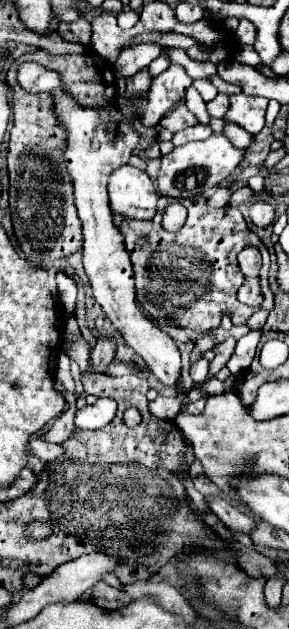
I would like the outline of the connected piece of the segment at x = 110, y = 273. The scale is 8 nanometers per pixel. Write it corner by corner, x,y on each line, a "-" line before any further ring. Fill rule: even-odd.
25,62
17,70
17,82
23,88
32,89
34,93
49,92
55,94
55,112
63,120
67,130
67,150
65,150
65,166
73,178
75,206
79,210
79,218
83,222
83,264
85,272
91,280
93,298
101,304
105,314
111,318
113,326
119,330
123,340
147,362
149,370
163,382
165,386
175,386
181,378
181,356
177,344
159,330
155,322
151,322
135,302
135,286
133,286
133,270
131,260
127,256
123,234
113,222
113,212
109,208
107,198
107,180
111,172
119,166
125,166
131,158
131,150
139,142
139,134
133,126
123,118
119,110
89,110
79,106
67,92
61,90
61,78
57,72
47,70
35,62
-
99,116
111,116
109,124
103,124

